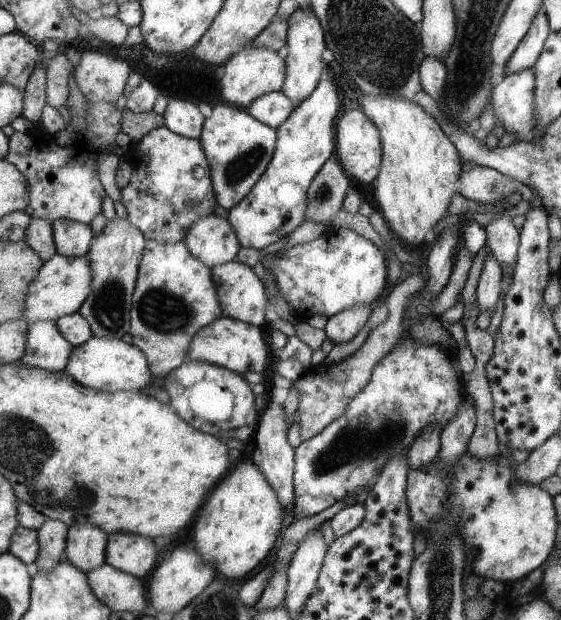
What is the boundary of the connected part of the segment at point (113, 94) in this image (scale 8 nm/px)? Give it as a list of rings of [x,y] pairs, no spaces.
[[[88,50],[80,55],[72,75],[82,95],[115,103],[130,71],[126,61]]]

